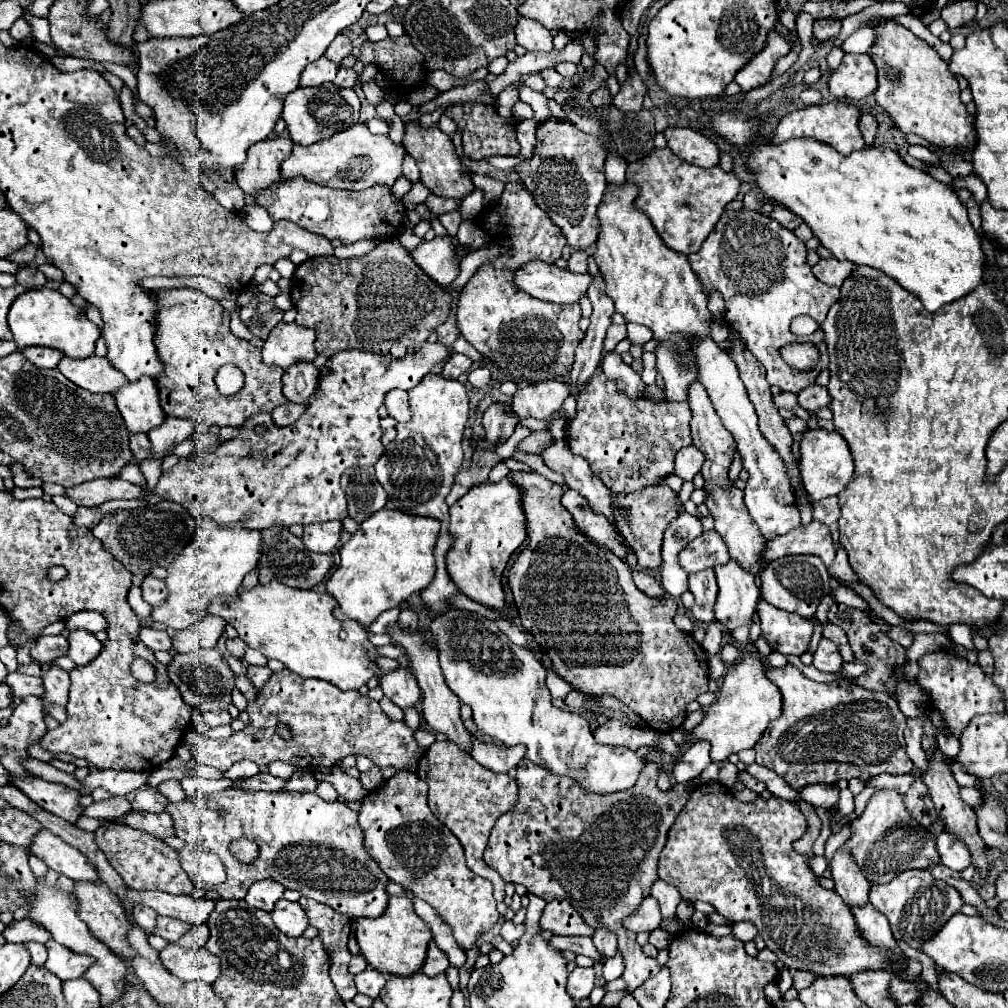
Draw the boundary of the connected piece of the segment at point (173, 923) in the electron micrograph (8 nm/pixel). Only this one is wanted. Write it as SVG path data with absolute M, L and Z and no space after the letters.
M159 916L159 918L157 918L157 926L155 926L155 932L153 932L153 934L157 934L157 936L165 938L167 942L175 942L175 940L179 940L179 938L189 930L189 928L191 928L191 926L189 926L189 924L185 924L185 922L181 922L181 920Z

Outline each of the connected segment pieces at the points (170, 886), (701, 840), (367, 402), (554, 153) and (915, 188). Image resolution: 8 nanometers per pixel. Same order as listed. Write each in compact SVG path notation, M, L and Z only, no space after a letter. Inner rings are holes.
M107 822L95 830L95 844L133 890L161 890L167 894L191 894L193 890L191 878L179 864L179 854L159 838L133 830L121 822Z
M703 784L693 790L685 808L669 830L667 844L659 858L659 878L673 884L689 902L699 900L713 904L713 908L733 924L751 920L767 948L777 954L777 958L789 970L807 970L815 978L849 978L863 970L887 970L901 976L907 970L907 962L903 960L899 966L895 966L895 960L891 960L891 952L887 952L887 948L871 948L871 944L863 944L849 906L835 890L825 890L819 886L819 876L815 876L809 866L811 858L793 848L793 842L799 840L807 828L807 818L801 814L797 802L785 802L781 798L757 798L755 802L745 804L721 784Z
M441 342L423 344L417 352L403 358L393 358L391 354L363 352L347 348L337 352L327 360L327 374L319 376L319 388L315 396L305 404L305 412L291 426L277 426L269 412L253 414L239 430L233 440L221 442L215 448L209 448L197 456L181 458L169 472L159 476L159 482L153 490L163 500L171 500L191 512L195 518L207 516L219 526L231 526L243 522L245 528L263 530L271 526L293 526L293 524L315 524L327 520L343 520L347 516L345 492L339 486L339 478L345 468L351 464L375 464L383 456L381 428L377 408L383 404L383 398L391 390L411 390L417 386L431 368L449 354L447 346ZM255 424L265 424L265 434L255 434Z
M547 118L537 124L537 144L533 156L515 166L525 188L535 198L537 206L563 230L567 244L573 250L589 250L599 234L597 206L605 194L607 182L603 176L605 148L597 136L577 130L561 118Z
M717 112L711 130L747 156L745 166L753 174L763 198L773 200L799 216L811 228L819 244L831 250L837 260L865 264L895 278L903 288L919 296L925 310L935 312L943 304L963 298L983 282L985 254L981 250L979 234L967 218L967 208L959 202L955 190L923 170L909 168L901 162L897 152L889 148L863 148L843 156L829 144L811 138L795 138L773 146L771 138L761 132L759 118L747 118L741 112Z

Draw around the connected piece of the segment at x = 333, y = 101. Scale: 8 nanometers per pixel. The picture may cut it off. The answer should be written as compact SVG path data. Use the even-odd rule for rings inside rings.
M323 84L319 88L297 88L285 98L283 120L287 122L287 130L295 144L315 144L319 140L327 140L337 132L343 132L359 122L359 98L351 88L337 88L335 84Z

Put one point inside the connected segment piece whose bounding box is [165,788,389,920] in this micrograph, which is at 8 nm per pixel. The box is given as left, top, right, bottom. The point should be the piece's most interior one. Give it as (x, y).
(315, 847)

